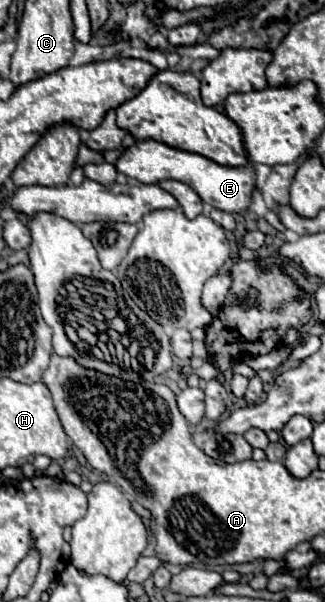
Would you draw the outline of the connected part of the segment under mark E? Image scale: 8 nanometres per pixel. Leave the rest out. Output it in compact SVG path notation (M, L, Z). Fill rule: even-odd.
M153 139L139 141L139 145L135 143L127 149L123 149L123 155L117 159L115 169L117 169L117 173L133 177L139 183L159 183L163 179L177 179L177 181L193 187L205 203L213 205L215 209L229 211L229 213L239 213L239 211L247 209L247 205L251 201L253 185L255 185L253 165L223 167L223 165L217 165L215 161L211 161L207 157L201 157L197 153L179 151L179 149L167 147L165 143L159 143L159 141L153 141Z

